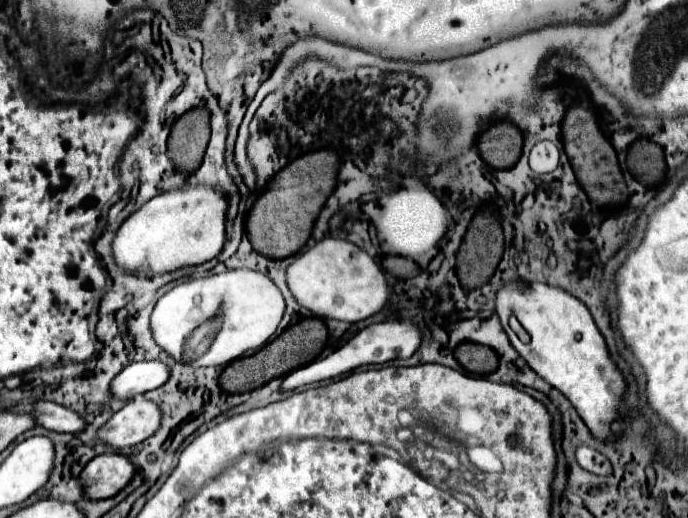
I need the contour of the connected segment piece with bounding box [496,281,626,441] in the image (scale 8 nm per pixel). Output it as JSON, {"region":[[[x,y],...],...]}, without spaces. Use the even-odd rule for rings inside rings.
{"region":[[[508,281],[496,293],[496,313],[518,355],[542,379],[546,379],[552,387],[570,399],[578,415],[596,437],[602,441],[610,439],[610,423],[618,417],[618,405],[622,401],[626,383],[612,363],[604,345],[604,337],[594,325],[588,307],[568,291],[548,283]],[[510,313],[518,317],[520,325],[530,335],[528,343],[520,341],[520,337],[510,329]]]}

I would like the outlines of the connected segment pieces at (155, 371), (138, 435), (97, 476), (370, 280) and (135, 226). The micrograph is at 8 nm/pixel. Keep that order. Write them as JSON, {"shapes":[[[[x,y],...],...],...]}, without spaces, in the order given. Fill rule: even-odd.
{"shapes":[[[[138,361],[124,367],[112,381],[112,395],[130,399],[138,393],[158,389],[170,379],[170,367],[162,361]]],[[[138,395],[110,417],[110,421],[100,429],[100,439],[114,449],[132,447],[152,437],[158,431],[160,421],[160,405]]],[[[104,453],[94,457],[82,473],[84,493],[90,499],[108,499],[120,493],[134,477],[136,469],[126,455]]],[[[324,239],[288,267],[288,287],[296,301],[322,319],[356,323],[378,313],[388,301],[386,277],[364,249],[344,239]]],[[[182,185],[152,197],[118,229],[112,251],[120,269],[134,275],[158,275],[214,259],[226,241],[228,199],[222,189]]]]}

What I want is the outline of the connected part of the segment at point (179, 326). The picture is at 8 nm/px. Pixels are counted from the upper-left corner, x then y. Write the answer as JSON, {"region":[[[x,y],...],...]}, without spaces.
{"region":[[[228,269],[222,273],[214,273],[198,279],[180,279],[170,291],[166,291],[154,311],[152,311],[152,335],[156,343],[170,353],[176,361],[182,359],[184,339],[206,319],[222,313],[222,329],[212,341],[210,349],[192,361],[192,365],[208,367],[208,365],[228,365],[238,359],[246,351],[260,349],[278,329],[286,303],[280,289],[274,285],[270,277],[252,269]]]}

